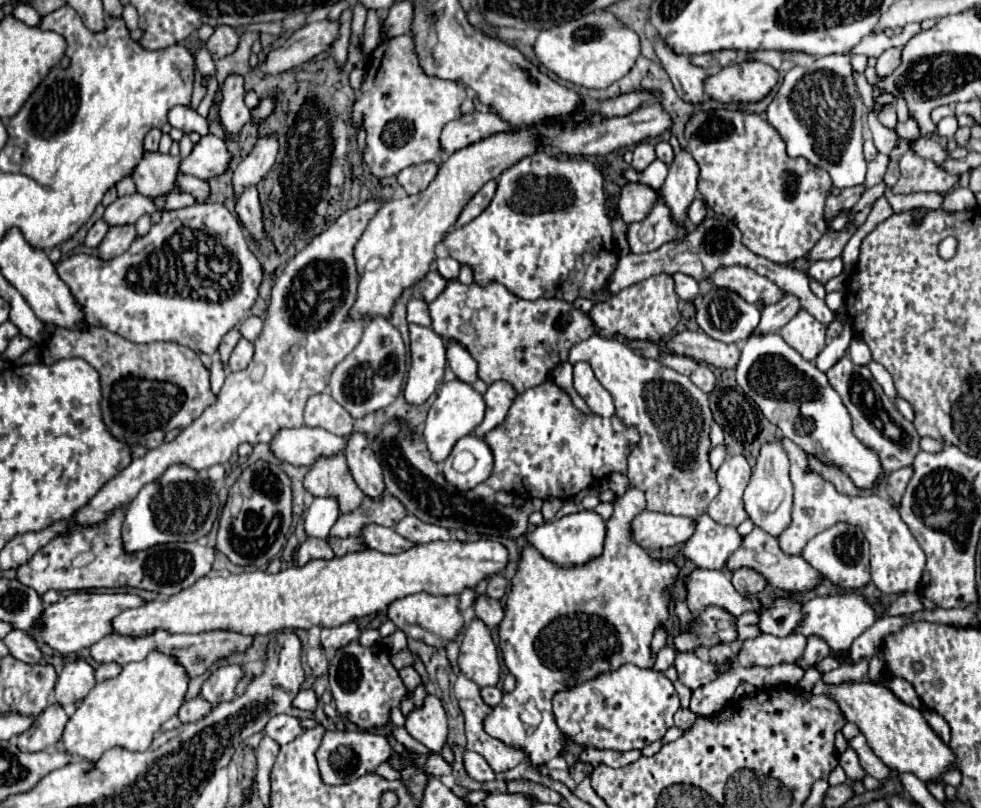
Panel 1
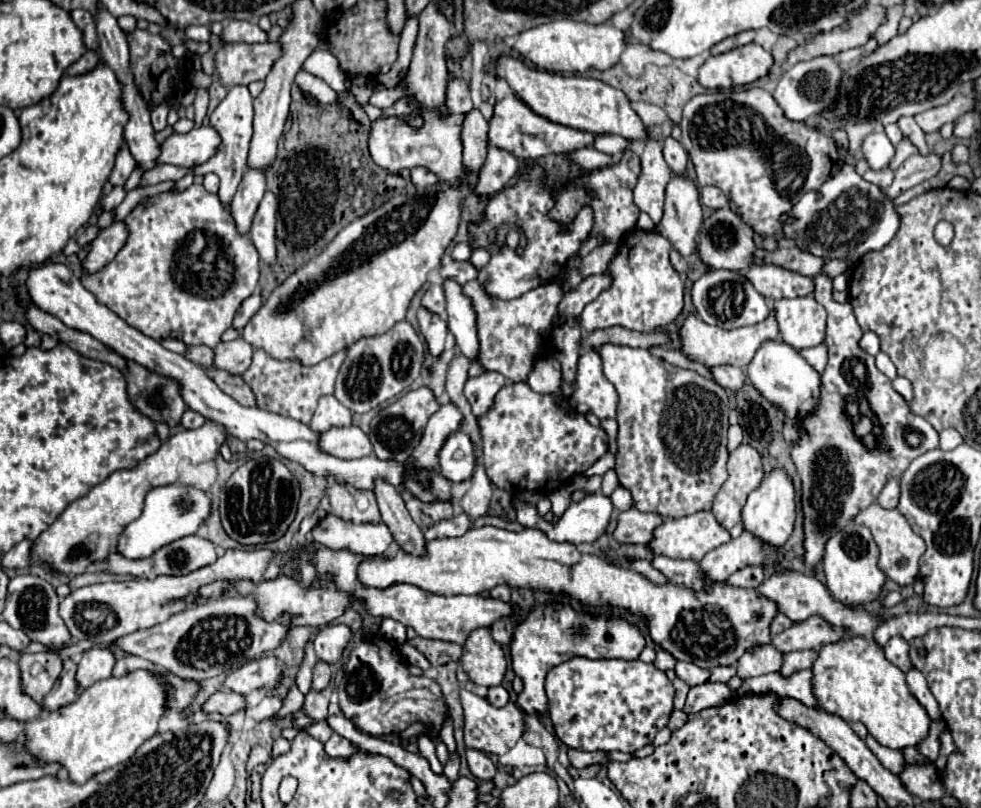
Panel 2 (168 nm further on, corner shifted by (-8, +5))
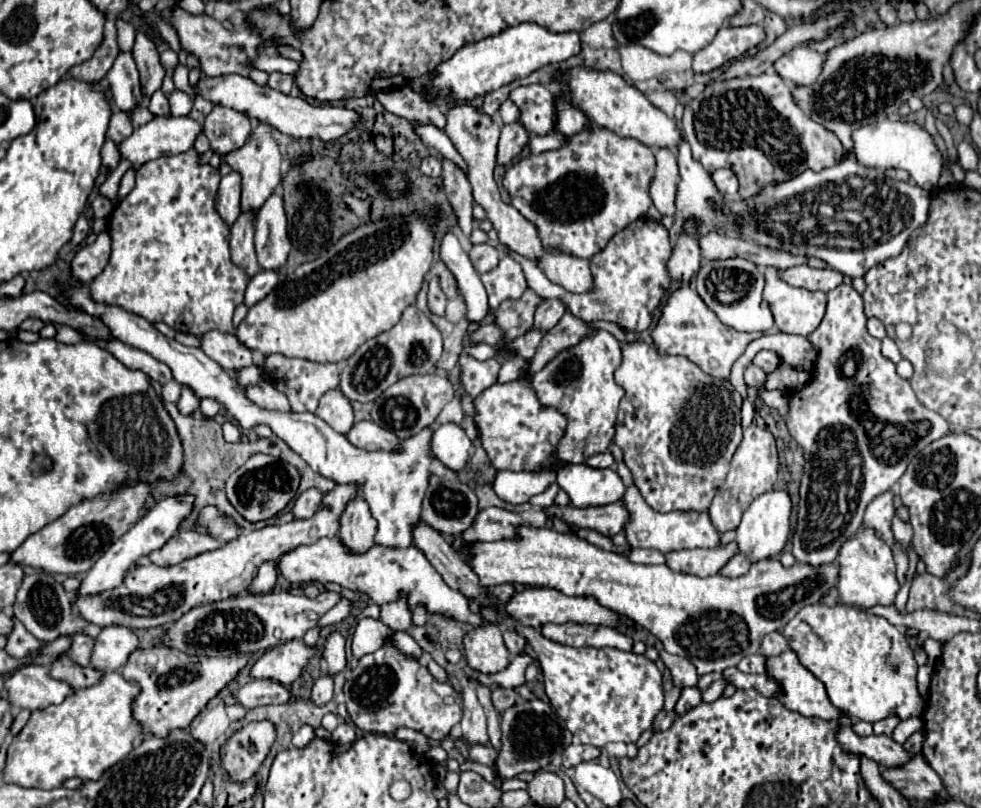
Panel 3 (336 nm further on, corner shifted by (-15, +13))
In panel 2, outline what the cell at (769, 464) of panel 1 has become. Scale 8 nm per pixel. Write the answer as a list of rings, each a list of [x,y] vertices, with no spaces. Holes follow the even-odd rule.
[[[775,469],[773,473],[765,475],[759,489],[755,489],[741,511],[741,523],[743,529],[751,535],[757,535],[763,543],[769,543],[769,547],[781,547],[793,533],[793,521],[795,521],[795,489],[789,479],[789,475],[783,469]]]

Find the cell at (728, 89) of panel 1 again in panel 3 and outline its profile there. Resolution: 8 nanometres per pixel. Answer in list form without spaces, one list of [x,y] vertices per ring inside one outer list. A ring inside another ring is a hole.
[[[760,25],[756,27],[722,27],[716,39],[694,55],[694,71],[710,73],[734,59],[740,59],[750,49],[758,47],[766,39]]]

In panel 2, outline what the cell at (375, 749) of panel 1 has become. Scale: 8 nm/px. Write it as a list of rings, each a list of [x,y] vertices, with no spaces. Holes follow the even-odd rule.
[[[333,733],[331,739],[325,743],[325,751],[327,751],[329,757],[349,757],[349,755],[355,753],[351,743],[345,737],[337,735],[337,733]]]

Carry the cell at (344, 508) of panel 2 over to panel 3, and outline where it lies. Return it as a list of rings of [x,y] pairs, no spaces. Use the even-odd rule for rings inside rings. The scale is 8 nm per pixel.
[[[362,497],[348,501],[344,513],[340,515],[340,539],[344,539],[352,551],[368,551],[368,547],[374,545],[376,527],[378,523]]]

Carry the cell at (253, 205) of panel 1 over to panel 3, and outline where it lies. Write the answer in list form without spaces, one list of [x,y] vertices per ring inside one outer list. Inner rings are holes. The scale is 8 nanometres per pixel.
[[[272,193],[268,201],[260,207],[256,215],[256,235],[254,245],[258,253],[258,263],[264,269],[280,269],[290,253],[286,213],[282,197]]]

